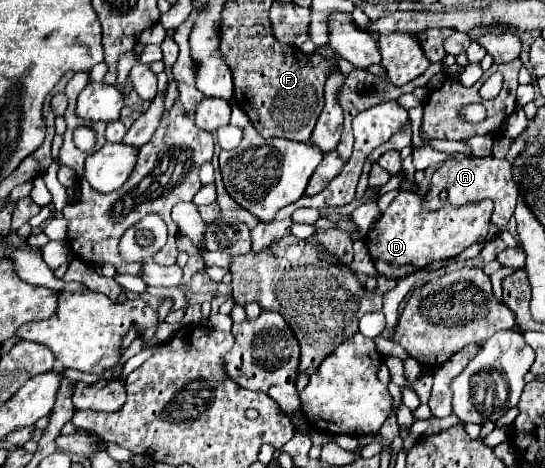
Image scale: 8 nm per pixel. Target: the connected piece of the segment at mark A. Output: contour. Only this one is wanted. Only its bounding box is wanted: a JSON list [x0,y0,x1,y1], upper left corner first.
[426,154,518,224]

